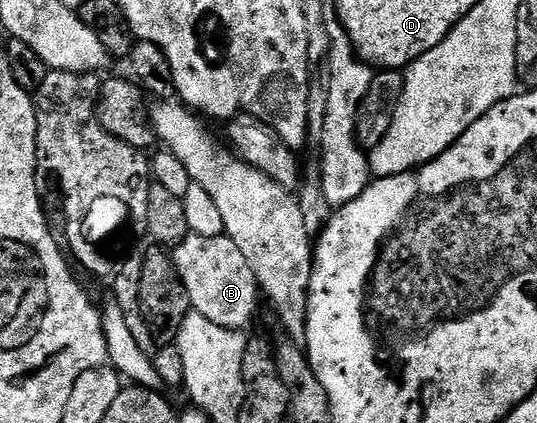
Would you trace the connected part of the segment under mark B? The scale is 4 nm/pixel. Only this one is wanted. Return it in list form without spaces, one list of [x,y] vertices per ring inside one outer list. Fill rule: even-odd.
[[[187,233],[182,241],[177,243],[173,251],[174,265],[184,282],[185,289],[190,296],[190,305],[193,311],[198,312],[202,317],[210,322],[216,323],[221,328],[239,331],[245,329],[245,325],[253,318],[258,300],[260,301],[260,289],[252,268],[248,265],[248,260],[244,254],[237,249],[236,243],[232,242],[225,234],[215,234],[204,236],[197,233]]]

